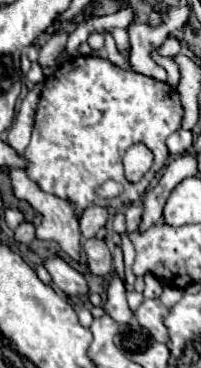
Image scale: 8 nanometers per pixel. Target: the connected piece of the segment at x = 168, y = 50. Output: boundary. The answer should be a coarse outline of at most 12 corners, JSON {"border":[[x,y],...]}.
{"border":[[169,37],[157,53],[175,57],[179,53],[179,39]]}

